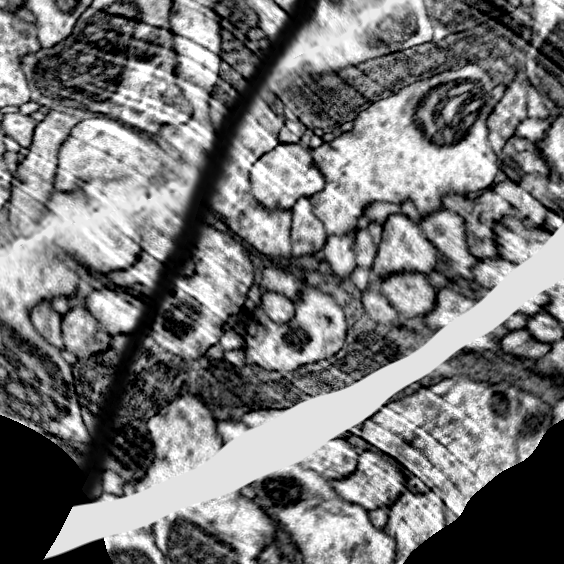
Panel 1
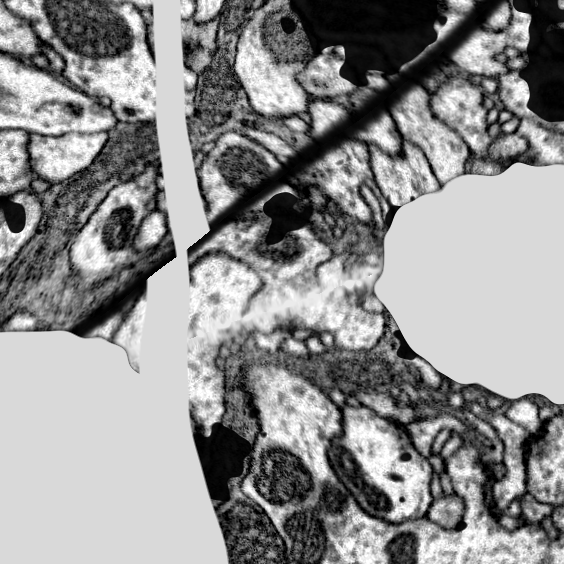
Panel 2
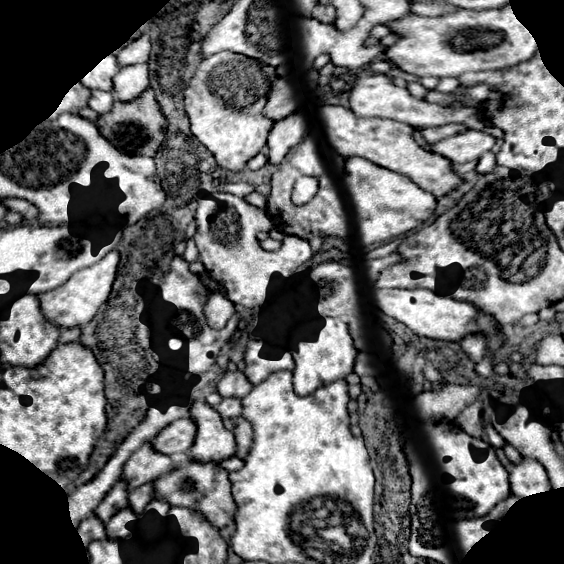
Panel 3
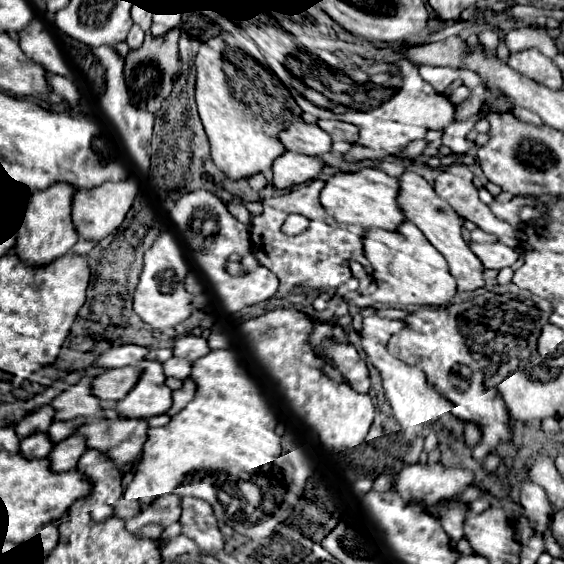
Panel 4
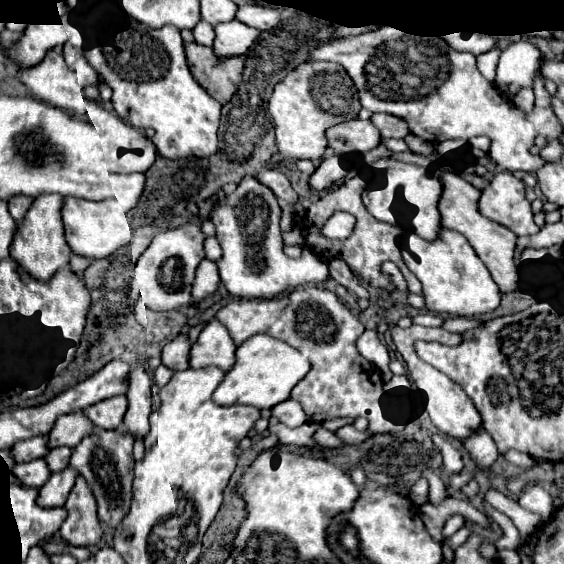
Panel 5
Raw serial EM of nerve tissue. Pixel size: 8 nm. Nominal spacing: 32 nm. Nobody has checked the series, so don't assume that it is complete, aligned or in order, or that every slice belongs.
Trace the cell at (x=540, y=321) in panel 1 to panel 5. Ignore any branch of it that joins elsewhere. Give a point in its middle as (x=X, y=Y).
(x=34, y=474)

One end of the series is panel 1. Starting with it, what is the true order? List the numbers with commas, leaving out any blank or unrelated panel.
1, 4, 3, 2, 5

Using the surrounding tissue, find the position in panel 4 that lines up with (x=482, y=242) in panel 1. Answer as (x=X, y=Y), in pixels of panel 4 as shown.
(x=96, y=461)

